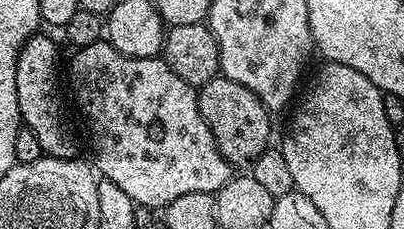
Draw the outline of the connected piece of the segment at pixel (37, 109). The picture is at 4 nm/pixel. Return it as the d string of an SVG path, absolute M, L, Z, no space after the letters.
M36 33L28 39L17 61L17 105L19 118L41 141L44 156L49 159L74 159L80 154L75 131L67 120L63 99L59 96L59 83L55 74L59 71L59 51L55 43L44 33Z

